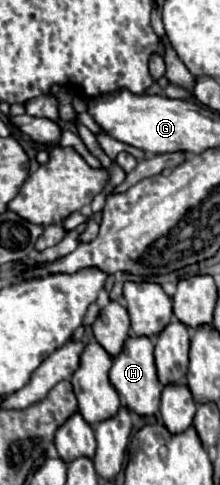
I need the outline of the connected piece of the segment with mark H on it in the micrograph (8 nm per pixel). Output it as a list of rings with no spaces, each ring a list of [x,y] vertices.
[[[137,336],[127,338],[123,352],[113,358],[113,368],[109,372],[109,380],[115,386],[115,390],[119,392],[123,404],[131,412],[135,412],[139,416],[155,416],[159,412],[161,384],[157,380],[157,370],[155,370],[155,362],[153,362],[153,342],[149,338],[137,338]]]

